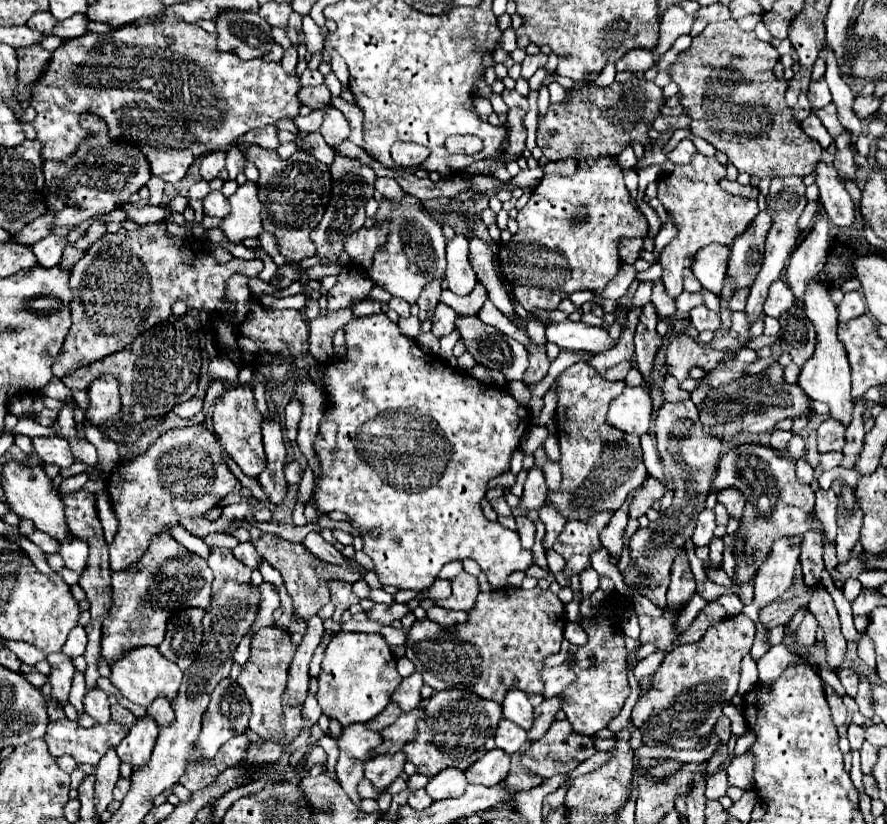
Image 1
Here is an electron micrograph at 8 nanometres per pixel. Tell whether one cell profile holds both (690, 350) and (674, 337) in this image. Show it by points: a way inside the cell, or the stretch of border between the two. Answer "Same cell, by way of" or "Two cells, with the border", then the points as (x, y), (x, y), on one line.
Same cell, by way of (682, 342)

